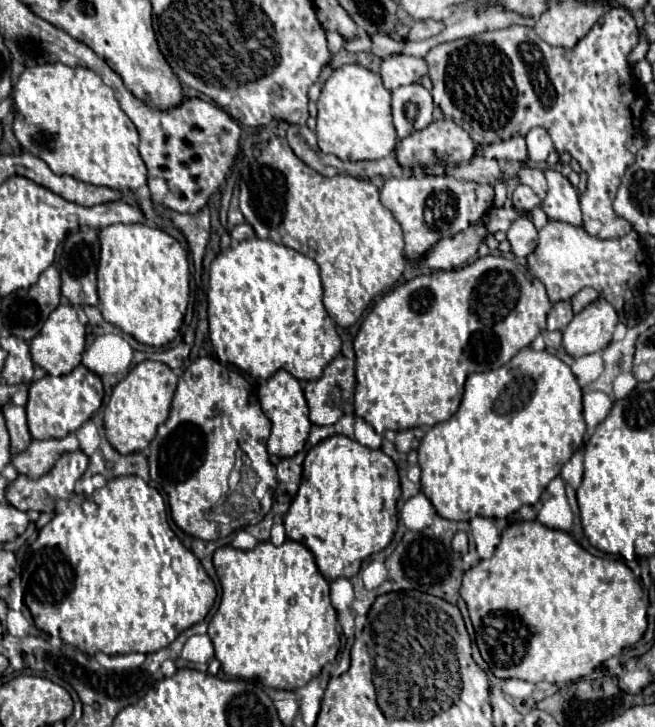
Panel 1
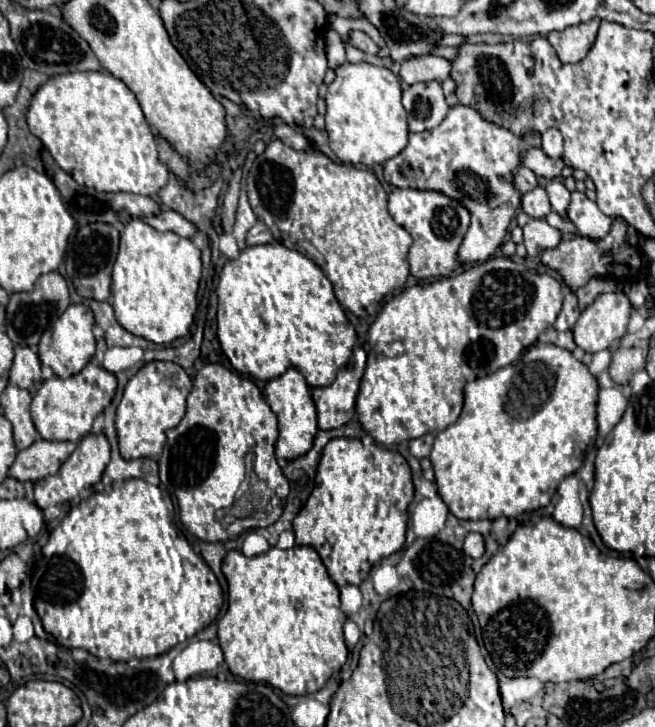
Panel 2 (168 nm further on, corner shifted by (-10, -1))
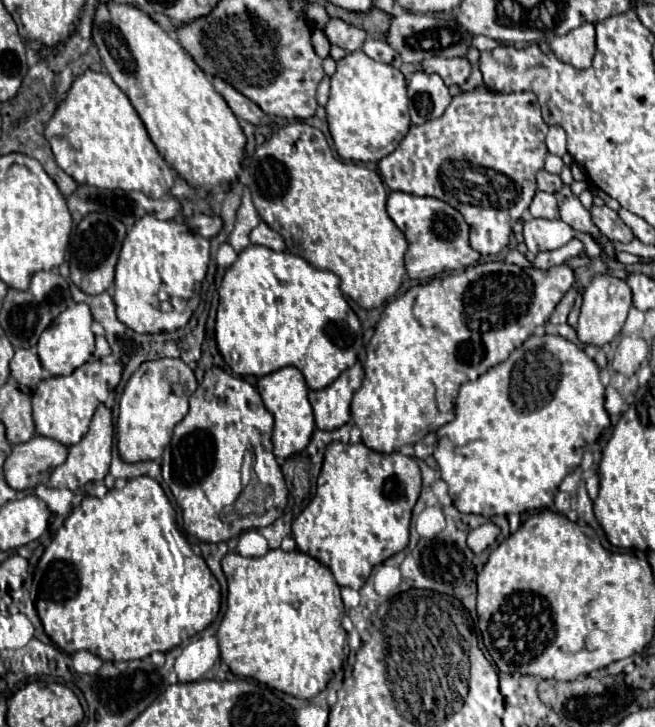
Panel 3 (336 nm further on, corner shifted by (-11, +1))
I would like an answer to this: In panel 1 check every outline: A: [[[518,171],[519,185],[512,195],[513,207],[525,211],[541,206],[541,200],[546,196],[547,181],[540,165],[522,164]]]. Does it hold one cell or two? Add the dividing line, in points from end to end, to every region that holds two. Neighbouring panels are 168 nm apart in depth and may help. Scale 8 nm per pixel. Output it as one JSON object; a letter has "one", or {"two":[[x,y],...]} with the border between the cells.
{"A":{"two":[[520,184],[527,184],[541,198]]}}

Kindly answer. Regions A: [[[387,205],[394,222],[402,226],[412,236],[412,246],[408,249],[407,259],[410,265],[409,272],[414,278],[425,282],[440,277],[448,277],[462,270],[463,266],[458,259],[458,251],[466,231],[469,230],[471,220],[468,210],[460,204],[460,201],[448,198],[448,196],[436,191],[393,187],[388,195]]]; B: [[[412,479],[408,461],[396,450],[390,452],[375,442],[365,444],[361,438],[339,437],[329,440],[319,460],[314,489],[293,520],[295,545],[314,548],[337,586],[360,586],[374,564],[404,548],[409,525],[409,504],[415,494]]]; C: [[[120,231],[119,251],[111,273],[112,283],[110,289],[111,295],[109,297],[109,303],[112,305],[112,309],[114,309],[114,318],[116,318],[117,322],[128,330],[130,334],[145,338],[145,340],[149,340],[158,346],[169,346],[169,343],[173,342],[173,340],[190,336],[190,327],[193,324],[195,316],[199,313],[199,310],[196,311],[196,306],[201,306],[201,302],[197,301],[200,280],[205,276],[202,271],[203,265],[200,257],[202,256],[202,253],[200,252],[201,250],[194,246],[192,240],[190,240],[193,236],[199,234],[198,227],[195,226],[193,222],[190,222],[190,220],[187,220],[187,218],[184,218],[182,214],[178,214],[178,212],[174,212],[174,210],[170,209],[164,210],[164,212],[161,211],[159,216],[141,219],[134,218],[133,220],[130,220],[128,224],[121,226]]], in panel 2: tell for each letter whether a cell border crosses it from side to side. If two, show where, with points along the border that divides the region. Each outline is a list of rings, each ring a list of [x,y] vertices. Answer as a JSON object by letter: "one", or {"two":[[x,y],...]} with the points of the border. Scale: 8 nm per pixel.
{"A":"one","B":"one","C":{"two":[[140,219],[160,231],[174,231],[183,237],[190,238]]}}

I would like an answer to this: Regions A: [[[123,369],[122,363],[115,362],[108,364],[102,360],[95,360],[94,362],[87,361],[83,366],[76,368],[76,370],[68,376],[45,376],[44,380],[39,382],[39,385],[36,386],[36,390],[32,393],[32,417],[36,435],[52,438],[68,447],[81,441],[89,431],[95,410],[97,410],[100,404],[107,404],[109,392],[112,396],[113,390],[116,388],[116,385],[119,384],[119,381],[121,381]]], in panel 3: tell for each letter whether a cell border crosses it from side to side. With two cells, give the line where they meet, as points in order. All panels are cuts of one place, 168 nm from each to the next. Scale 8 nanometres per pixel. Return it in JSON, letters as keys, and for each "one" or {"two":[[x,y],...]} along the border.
{"A":"one"}

